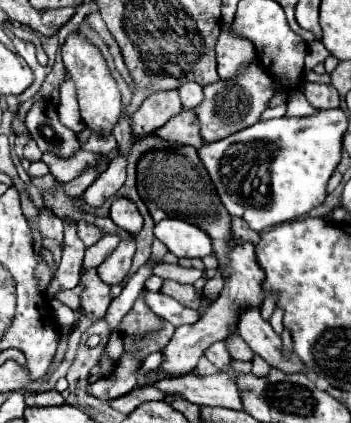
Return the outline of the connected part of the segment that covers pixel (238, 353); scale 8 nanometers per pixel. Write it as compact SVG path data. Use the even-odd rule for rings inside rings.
M239 336L227 338L225 342L227 342L227 348L231 352L231 358L235 358L235 360L251 360L253 358L253 350Z

